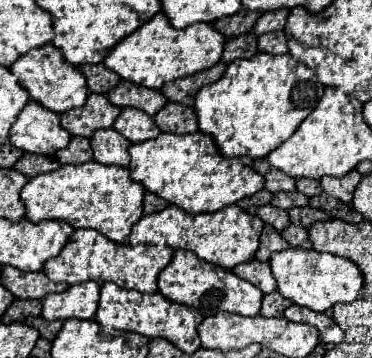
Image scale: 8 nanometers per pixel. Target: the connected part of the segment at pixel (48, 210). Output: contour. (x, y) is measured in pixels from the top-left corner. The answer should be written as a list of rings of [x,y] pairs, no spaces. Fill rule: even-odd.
[[[94,160],[84,164],[66,164],[60,170],[34,176],[20,192],[26,218],[32,222],[64,220],[72,228],[94,228],[108,240],[128,244],[132,226],[142,218],[144,188],[130,180],[128,168],[106,166]]]

